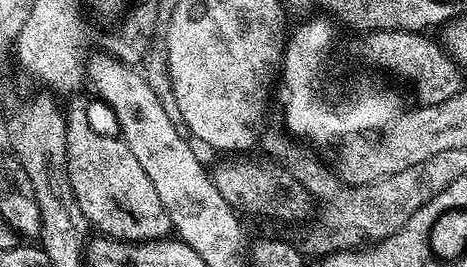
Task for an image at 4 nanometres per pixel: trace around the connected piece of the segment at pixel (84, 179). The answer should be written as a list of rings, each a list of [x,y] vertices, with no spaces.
[[[74,108],[68,113],[66,121],[67,132],[67,178],[71,180],[72,193],[76,202],[80,202],[80,210],[84,210],[86,221],[90,223],[91,229],[98,228],[103,237],[111,240],[121,240],[123,242],[149,242],[161,240],[171,235],[172,229],[170,219],[160,202],[159,195],[152,186],[152,181],[148,179],[148,174],[144,174],[144,169],[140,167],[140,162],[136,162],[132,150],[121,138],[109,140],[106,136],[101,136],[96,129],[90,125],[90,120],[86,117],[86,112],[82,108]]]

